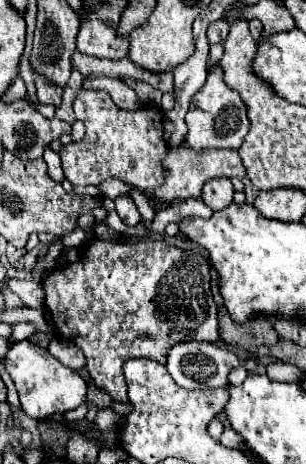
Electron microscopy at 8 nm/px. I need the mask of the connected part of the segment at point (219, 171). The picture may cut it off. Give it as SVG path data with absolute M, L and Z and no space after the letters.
M186 144L178 148L170 148L166 158L162 160L164 168L164 184L156 190L142 190L142 194L148 200L154 202L172 202L172 200L186 200L186 198L198 198L204 182L212 178L244 178L246 170L242 166L238 150L206 150L206 152L194 152Z

